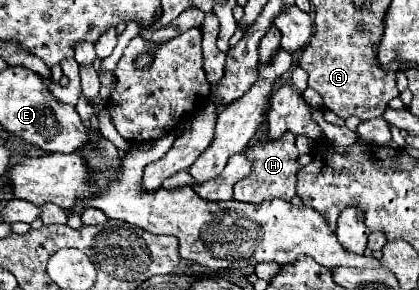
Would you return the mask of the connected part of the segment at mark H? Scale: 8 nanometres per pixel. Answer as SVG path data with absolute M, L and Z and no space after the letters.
M285 133L281 139L275 141L259 141L257 145L247 149L247 157L253 161L253 171L249 177L235 183L235 199L247 203L261 203L269 199L285 199L291 201L297 195L297 179L295 173L301 169L297 163L299 151L295 149L295 137Z

